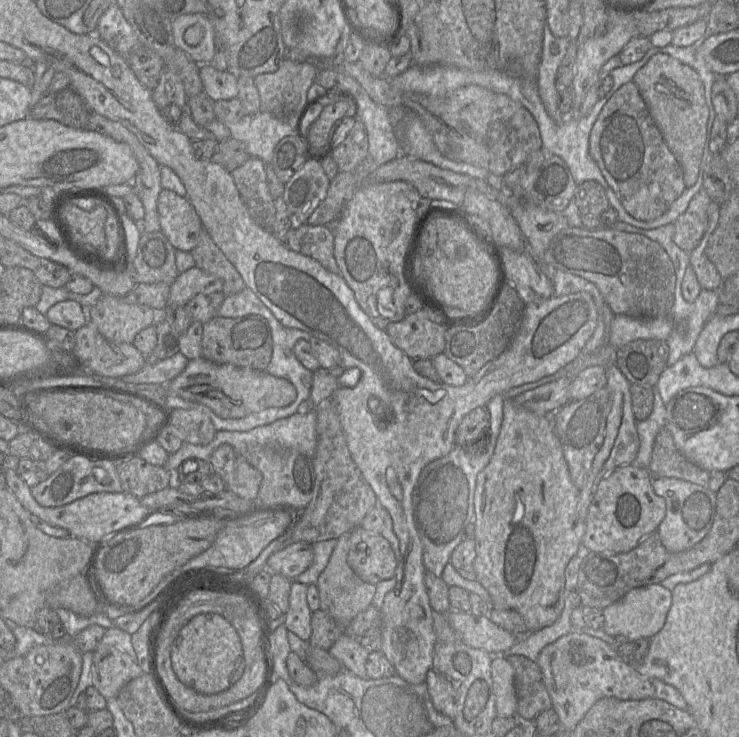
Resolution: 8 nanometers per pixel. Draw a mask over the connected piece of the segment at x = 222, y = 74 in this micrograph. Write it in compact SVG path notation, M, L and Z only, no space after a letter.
M199 64L203 91L214 102L230 100L238 96L237 77L228 70L219 71L211 64Z

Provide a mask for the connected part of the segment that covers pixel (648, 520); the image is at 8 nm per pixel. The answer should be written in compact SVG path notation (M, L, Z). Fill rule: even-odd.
M627 464L615 468L599 482L585 519L582 544L587 550L625 553L635 548L643 537L657 530L666 515L666 502L664 498L654 492L652 479L653 476L647 468Z

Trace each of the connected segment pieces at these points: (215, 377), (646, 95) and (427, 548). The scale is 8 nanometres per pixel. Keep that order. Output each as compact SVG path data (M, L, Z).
M203 357L189 360L185 369L166 384L166 391L170 396L205 405L223 419L239 419L266 408L287 407L297 394L293 384L284 378L266 371L213 363Z
M657 53L636 72L633 82L667 147L680 164L686 188L693 186L700 173L709 119L704 85L699 74L677 59L664 53Z
M498 394L486 404L486 408L490 414L490 423L486 433L487 444L484 452L481 454L470 454L464 447L455 445L446 456L430 462L423 468L414 489L413 497L413 517L415 521L415 527L422 543L422 558L425 570L427 572L431 572L437 577L441 577L449 587L458 586L465 589L469 593L475 593L490 605L491 597L488 591L477 580L467 580L463 578L450 563L450 558L454 549L465 538L467 538L466 527L469 524L473 524L474 526L474 494L477 476L487 466L493 455L503 421L503 403L504 396Z

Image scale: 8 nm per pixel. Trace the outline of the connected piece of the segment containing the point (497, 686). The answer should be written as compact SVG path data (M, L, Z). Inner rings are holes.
M495 657L491 661L491 676L498 717L517 715L517 696L514 669L507 657Z

